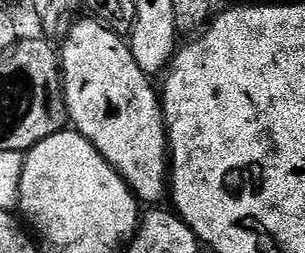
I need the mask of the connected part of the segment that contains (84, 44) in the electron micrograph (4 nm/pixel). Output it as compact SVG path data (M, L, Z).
M96 19L88 20L73 21L68 26L69 38L59 45L61 87L65 90L65 102L72 128L84 135L105 156L105 162L116 169L117 174L129 184L129 189L138 202L160 202L157 200L161 196L164 198L167 193L169 150L158 90L153 90L153 85L149 82L152 80L141 70L139 63L135 63L126 38L111 32Z

